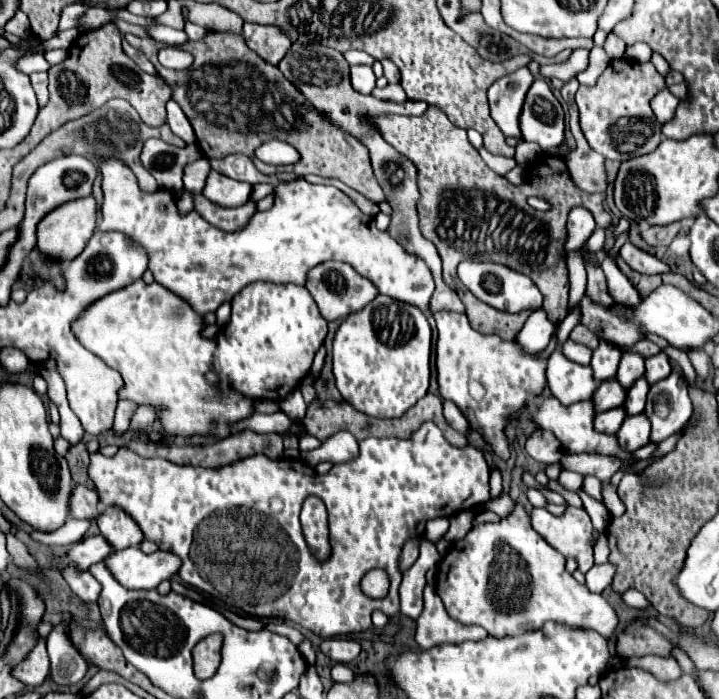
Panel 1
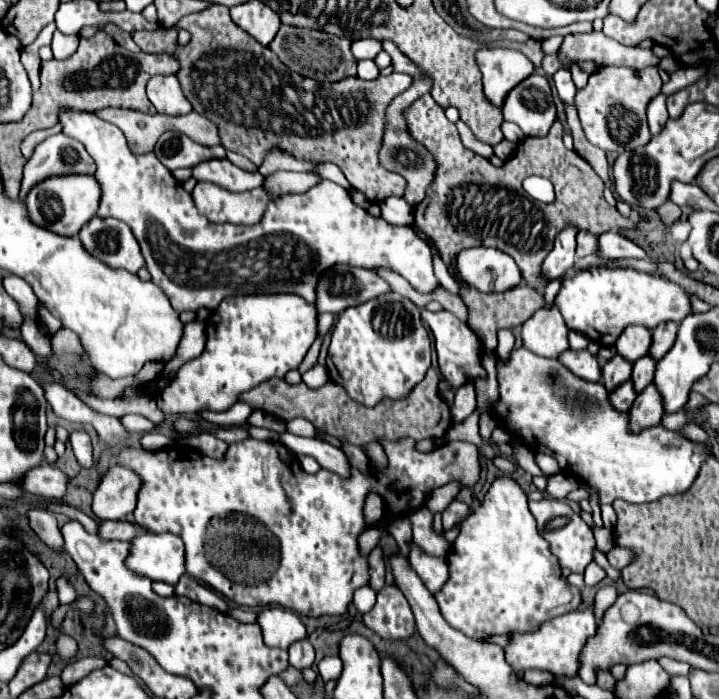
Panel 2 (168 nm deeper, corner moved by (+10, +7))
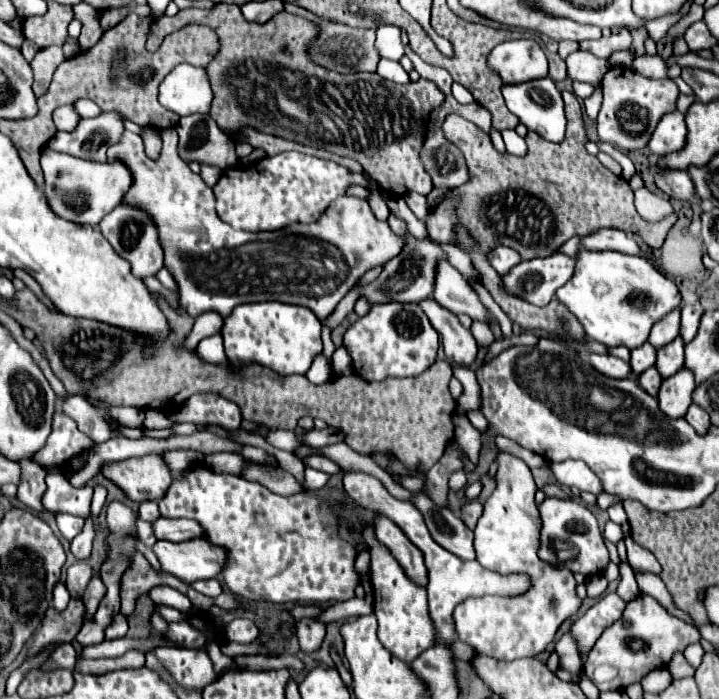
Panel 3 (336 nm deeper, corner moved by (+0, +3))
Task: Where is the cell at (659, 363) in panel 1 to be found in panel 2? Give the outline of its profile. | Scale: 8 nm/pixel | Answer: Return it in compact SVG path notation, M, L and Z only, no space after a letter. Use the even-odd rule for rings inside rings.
M665 322L665 324L657 326L653 330L653 342L649 346L649 354L653 354L653 358L657 358L657 360L663 358L675 342L675 334L677 334L677 324L675 322Z

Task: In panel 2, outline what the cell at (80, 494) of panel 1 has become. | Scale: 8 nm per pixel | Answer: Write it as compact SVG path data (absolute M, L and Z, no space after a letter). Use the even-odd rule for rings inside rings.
M45 464L29 470L23 476L21 486L25 492L41 496L43 500L63 500L69 488L69 478L55 466Z

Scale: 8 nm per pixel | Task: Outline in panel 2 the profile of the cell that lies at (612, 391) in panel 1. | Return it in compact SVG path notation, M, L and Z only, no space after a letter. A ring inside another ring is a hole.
M615 356L601 368L601 374L603 374L601 380L603 386L609 392L613 392L617 386L621 386L621 382L627 382L631 378L631 362L627 362L621 356Z

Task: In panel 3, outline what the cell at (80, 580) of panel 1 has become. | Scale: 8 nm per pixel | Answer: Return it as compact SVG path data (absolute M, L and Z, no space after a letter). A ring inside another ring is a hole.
M23 460L17 462L21 466L21 474L23 478L19 480L19 492L17 498L31 510L43 510L41 506L41 494L45 492L45 470L41 466L37 466L31 460Z

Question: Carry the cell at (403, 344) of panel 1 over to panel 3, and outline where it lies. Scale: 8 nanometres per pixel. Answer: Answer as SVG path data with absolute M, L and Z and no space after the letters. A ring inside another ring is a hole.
M373 304L367 316L359 318L345 334L345 346L351 352L355 372L365 380L383 380L387 376L417 376L437 358L439 334L431 326L419 304Z

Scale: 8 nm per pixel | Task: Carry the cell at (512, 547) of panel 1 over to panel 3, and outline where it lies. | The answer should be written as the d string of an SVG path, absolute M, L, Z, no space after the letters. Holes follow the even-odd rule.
M497 452L497 466L497 488L485 502L485 512L475 528L477 562L487 570L499 574L527 572L533 586L519 598L469 598L455 608L453 618L463 642L473 646L479 654L509 662L541 654L553 642L553 636L563 620L577 614L581 600L575 594L577 582L573 578L573 572L551 566L537 556L541 516L535 504L537 486L533 482L529 466L509 452Z

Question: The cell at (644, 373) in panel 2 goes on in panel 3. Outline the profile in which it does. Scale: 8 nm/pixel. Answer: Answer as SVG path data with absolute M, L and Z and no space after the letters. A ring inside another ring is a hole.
M679 336L657 352L657 368L663 378L669 378L671 374L683 368L683 354L685 354L685 342Z

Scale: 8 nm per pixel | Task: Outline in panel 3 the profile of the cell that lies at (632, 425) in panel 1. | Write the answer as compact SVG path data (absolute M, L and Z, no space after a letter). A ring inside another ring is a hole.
M687 368L679 370L671 378L665 378L659 390L659 408L669 418L683 418L691 406L691 394L695 390L695 378Z

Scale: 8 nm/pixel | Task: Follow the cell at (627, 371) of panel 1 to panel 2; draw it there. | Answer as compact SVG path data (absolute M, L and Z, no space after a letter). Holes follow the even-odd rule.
M627 326L621 334L621 338L617 340L615 348L617 354L621 354L623 358L629 358L629 362L635 362L637 358L645 356L651 344L651 332L643 326Z

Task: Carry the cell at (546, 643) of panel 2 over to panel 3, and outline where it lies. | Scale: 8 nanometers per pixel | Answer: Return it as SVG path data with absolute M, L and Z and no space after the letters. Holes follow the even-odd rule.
M605 594L571 626L571 634L577 638L577 648L581 656L591 650L591 646L605 628L621 618L625 606L627 602L617 594Z

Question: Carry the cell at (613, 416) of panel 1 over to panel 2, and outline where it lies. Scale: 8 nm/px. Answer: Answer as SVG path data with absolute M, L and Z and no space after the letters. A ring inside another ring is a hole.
M627 380L619 388L615 388L613 394L609 394L609 402L613 402L613 410L621 410L621 412L627 412L635 398L637 398L637 394L633 390L633 382L631 380Z

